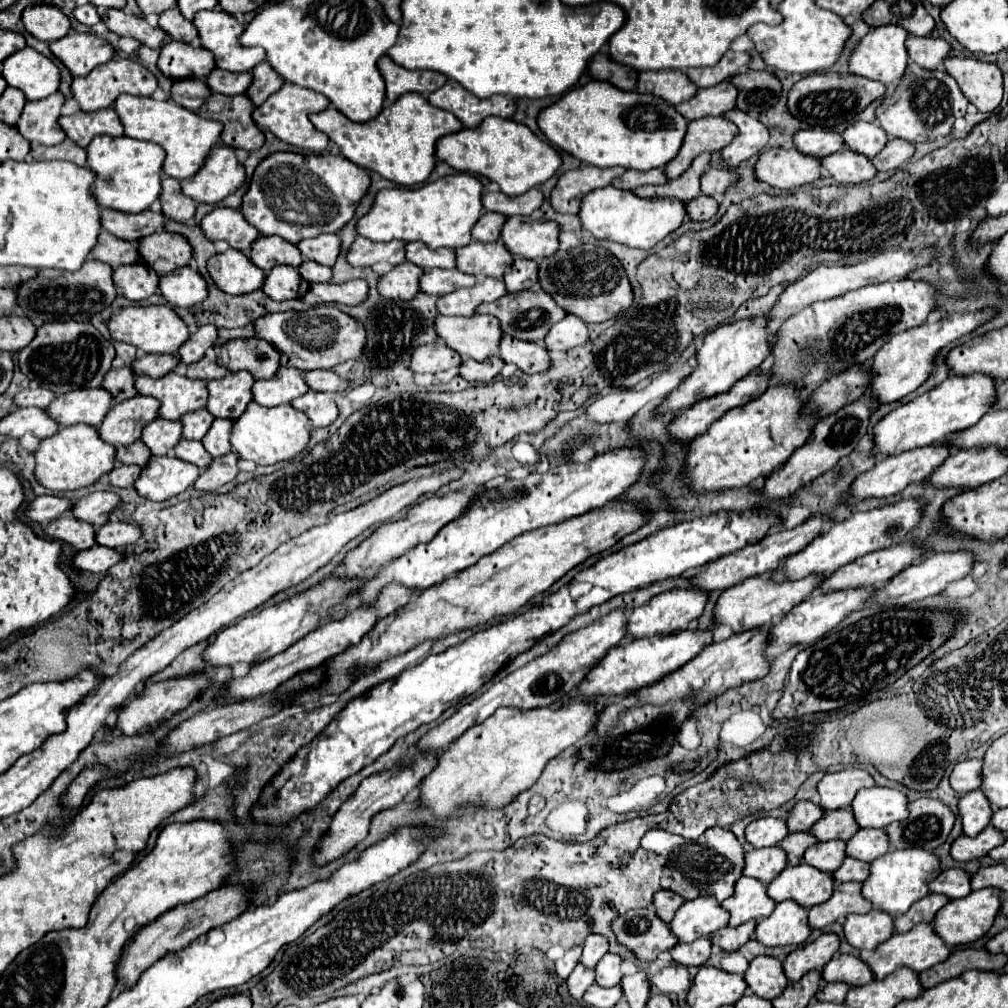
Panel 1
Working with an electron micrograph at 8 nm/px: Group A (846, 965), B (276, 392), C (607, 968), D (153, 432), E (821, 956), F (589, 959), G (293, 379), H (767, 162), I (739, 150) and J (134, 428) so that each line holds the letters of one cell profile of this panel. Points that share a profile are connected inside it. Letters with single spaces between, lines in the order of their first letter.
A
B G
C
D
E
F
H
I
J

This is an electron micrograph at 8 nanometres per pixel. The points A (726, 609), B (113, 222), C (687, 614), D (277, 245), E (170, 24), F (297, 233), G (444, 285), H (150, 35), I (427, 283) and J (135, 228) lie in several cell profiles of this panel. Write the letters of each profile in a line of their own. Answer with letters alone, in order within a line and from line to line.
A
B J
C
D
E
F
G I
H

